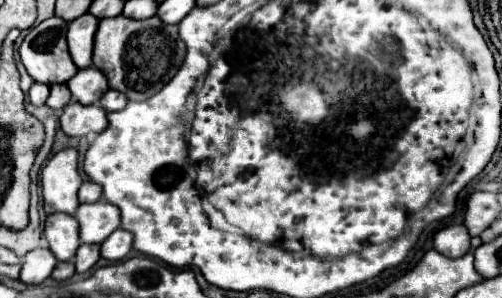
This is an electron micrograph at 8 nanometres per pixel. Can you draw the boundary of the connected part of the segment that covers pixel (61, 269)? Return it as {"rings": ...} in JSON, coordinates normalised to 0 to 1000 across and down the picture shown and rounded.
{"rings":[[[129,876],[129,883],[114,883],[114,896],[106,903],[102,930],[114,936],[114,943],[129,943],[129,936],[137,936],[145,916],[149,916],[145,876]]]}

